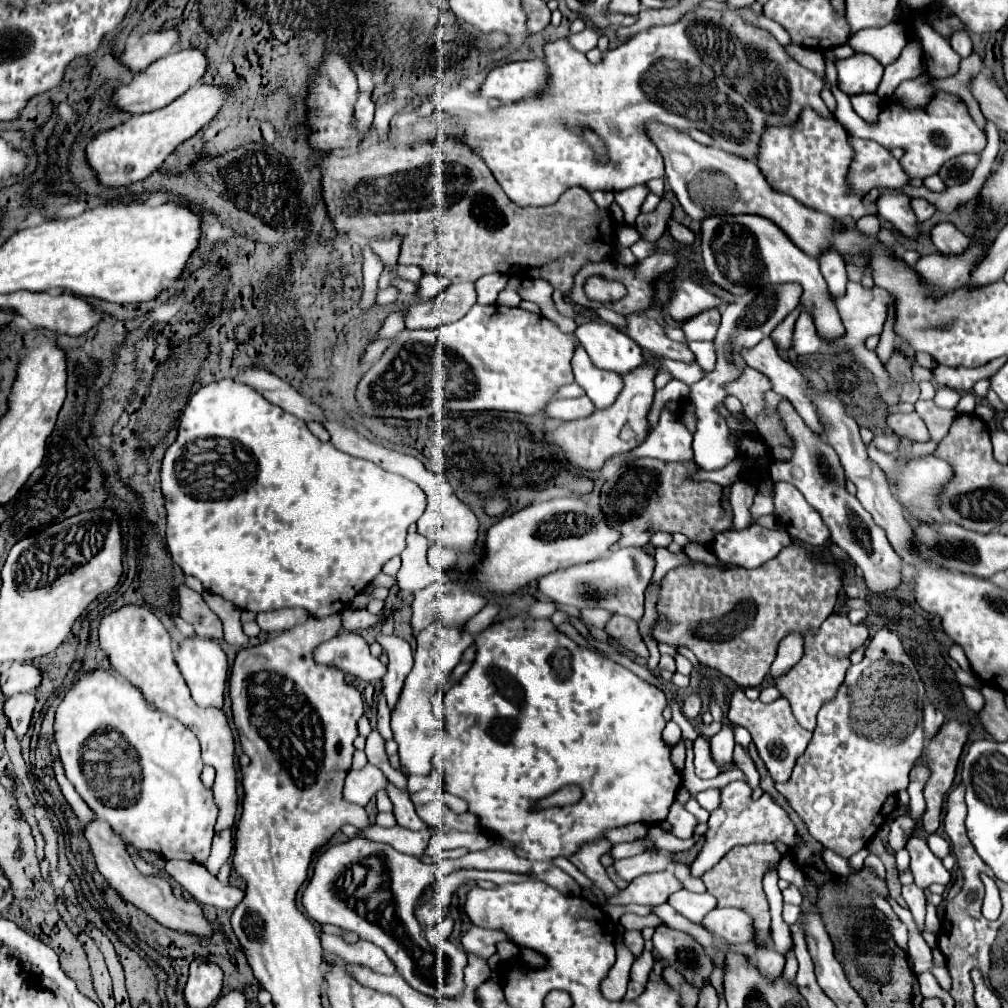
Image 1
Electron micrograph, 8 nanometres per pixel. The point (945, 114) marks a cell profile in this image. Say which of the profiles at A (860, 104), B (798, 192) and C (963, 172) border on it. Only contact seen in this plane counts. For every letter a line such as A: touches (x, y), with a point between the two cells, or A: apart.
A: touches (865, 118)
B: touches (842, 126)
C: touches (957, 156)

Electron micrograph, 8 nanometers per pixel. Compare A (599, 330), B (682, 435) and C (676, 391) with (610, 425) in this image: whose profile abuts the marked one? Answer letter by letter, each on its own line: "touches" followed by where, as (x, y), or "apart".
A: touches (637, 366)
B: touches (630, 449)
C: touches (649, 410)

